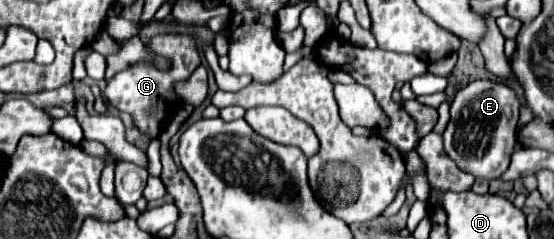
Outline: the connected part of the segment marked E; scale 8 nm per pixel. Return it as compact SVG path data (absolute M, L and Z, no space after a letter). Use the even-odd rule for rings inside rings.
M474 80L458 90L450 104L450 122L442 134L446 154L456 166L476 178L494 180L506 172L510 156L516 150L516 124L520 100L516 92L492 80Z

